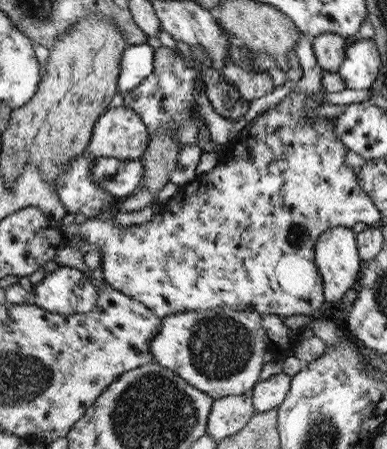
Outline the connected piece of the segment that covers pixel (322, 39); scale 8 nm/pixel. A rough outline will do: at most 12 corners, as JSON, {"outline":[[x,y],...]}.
{"outline":[[345,37],[311,38],[324,71],[337,72],[345,59]]}

